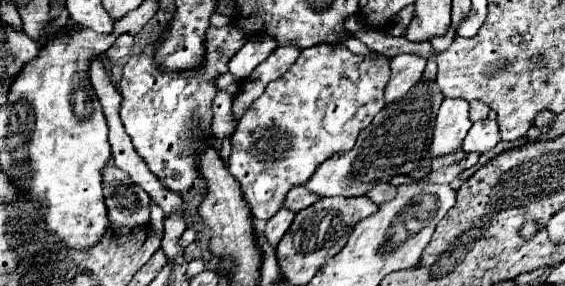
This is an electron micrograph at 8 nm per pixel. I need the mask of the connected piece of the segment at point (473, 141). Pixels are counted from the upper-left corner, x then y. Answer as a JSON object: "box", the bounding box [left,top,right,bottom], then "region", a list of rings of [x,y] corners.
{"box":[462,120,502,154],"region":[[[480,120],[480,122],[474,122],[472,124],[468,136],[464,138],[462,150],[464,152],[484,154],[484,152],[492,150],[500,140],[502,138],[500,138],[498,122],[494,122],[494,120]]]}

